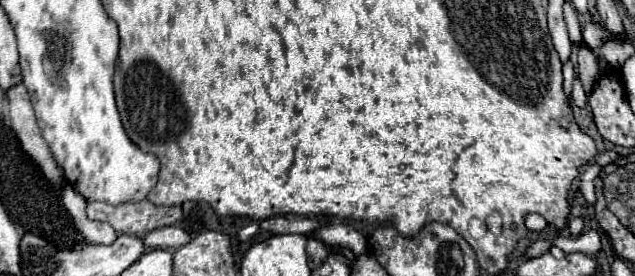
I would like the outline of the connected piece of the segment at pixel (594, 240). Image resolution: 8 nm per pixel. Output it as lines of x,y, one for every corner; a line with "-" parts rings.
590,229
574,239
568,239
568,237
562,237
562,235
556,235
554,237
554,243
564,251
564,253
572,253
572,251
580,251
580,253
586,253
586,255
594,255
600,251
600,235
598,231

